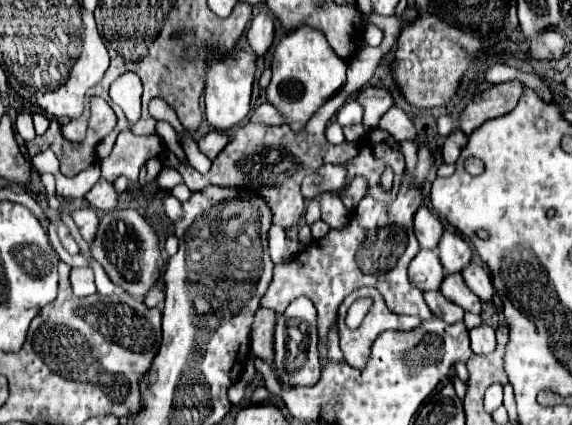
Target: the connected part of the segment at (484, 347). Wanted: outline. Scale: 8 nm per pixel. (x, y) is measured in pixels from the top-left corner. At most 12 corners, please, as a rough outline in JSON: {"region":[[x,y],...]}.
{"region":[[479,325],[471,333],[473,353],[495,349],[495,329]]}

